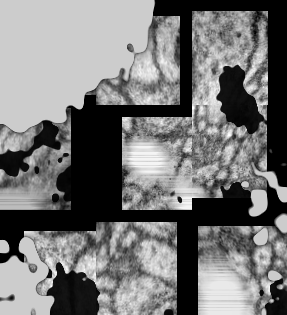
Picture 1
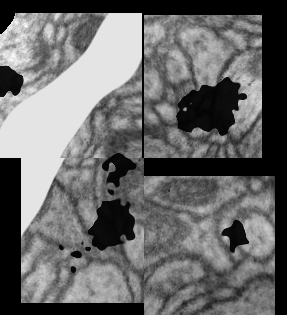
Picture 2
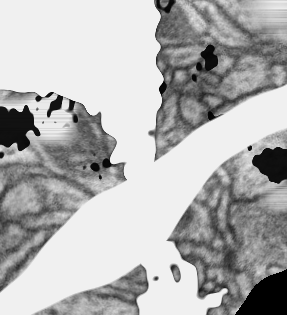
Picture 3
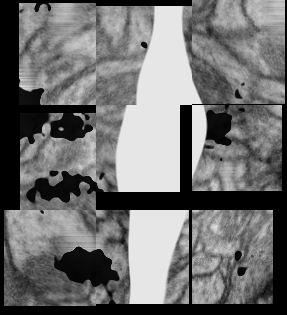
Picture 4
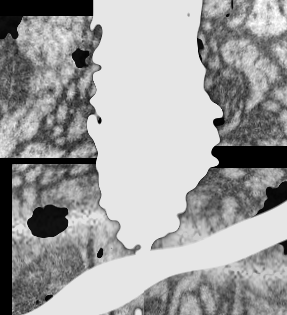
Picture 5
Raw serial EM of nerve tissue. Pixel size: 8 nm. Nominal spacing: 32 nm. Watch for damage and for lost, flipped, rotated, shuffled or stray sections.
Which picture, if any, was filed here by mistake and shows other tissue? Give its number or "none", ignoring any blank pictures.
none

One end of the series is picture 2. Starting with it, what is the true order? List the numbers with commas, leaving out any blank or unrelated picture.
2, 3, 1, 4, 5

